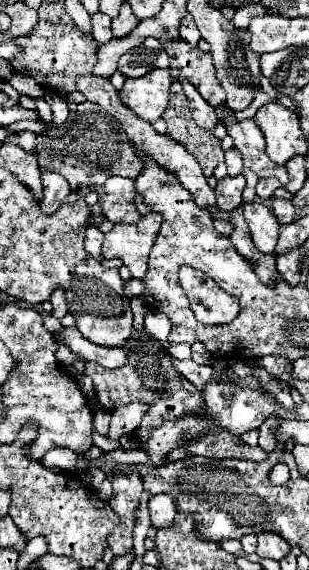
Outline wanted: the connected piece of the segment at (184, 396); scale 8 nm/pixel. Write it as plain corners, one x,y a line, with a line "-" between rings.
133,329
133,335
129,343
125,343
125,347
129,349
129,355
123,367
105,369
93,361
87,361
83,373
93,379
95,393
103,409
117,409
135,401
149,405
141,419
141,425
135,429
135,437
143,449
149,441
149,431
153,431
153,427
159,427
163,421
181,419
181,415
201,415
201,391
175,371
173,355
169,353
167,345
153,339
147,331
141,333

